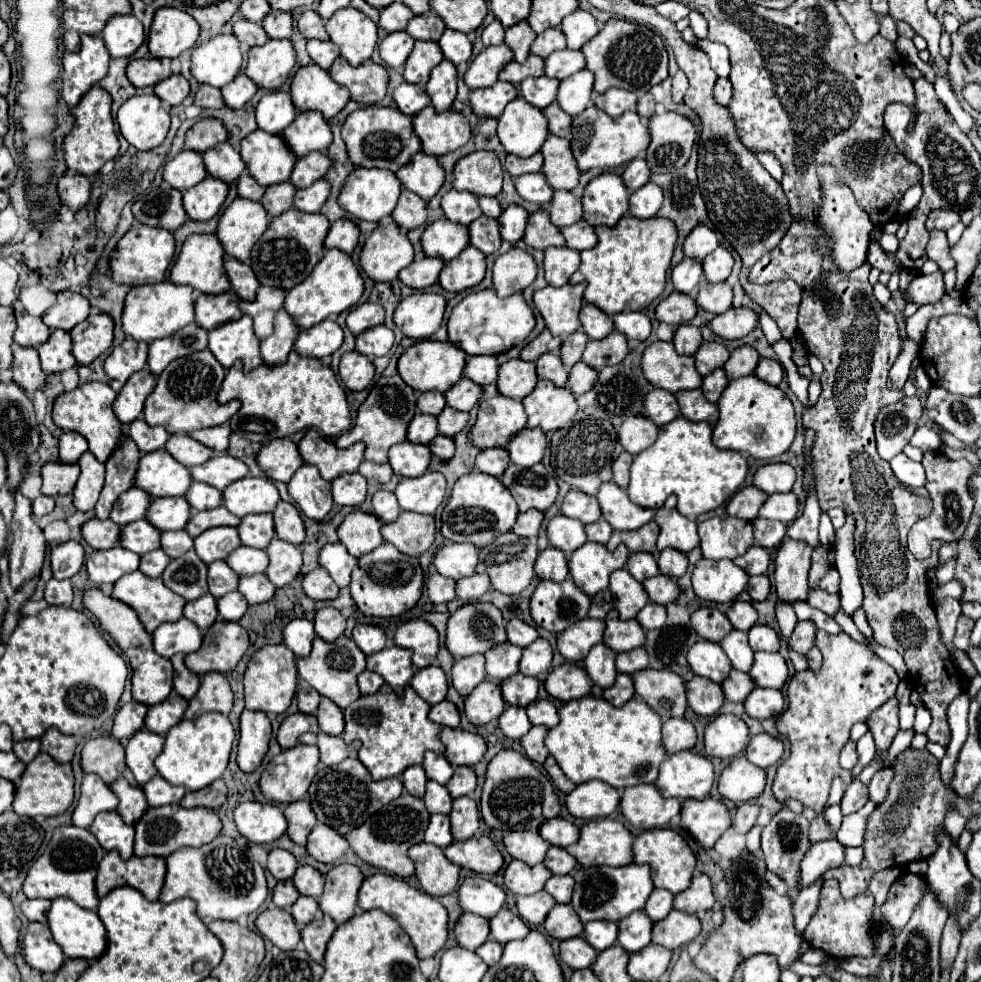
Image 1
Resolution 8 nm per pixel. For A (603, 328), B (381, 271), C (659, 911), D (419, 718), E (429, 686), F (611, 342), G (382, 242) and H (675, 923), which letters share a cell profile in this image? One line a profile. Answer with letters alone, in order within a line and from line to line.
A
B G
C
D
E
F
H

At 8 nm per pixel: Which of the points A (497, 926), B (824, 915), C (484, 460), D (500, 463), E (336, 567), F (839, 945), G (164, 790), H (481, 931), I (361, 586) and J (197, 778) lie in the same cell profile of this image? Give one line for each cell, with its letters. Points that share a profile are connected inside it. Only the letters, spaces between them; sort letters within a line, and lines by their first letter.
A
B F
C D
E
G
H
I
J

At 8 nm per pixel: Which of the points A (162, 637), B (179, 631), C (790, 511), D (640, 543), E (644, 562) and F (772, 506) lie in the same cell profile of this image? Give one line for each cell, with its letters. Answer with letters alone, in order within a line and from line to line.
A B
C F
D
E

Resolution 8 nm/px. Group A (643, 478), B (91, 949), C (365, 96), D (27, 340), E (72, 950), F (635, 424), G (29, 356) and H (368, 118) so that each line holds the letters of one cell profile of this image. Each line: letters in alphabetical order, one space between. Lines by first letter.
A
B E
C
D
F
G
H

